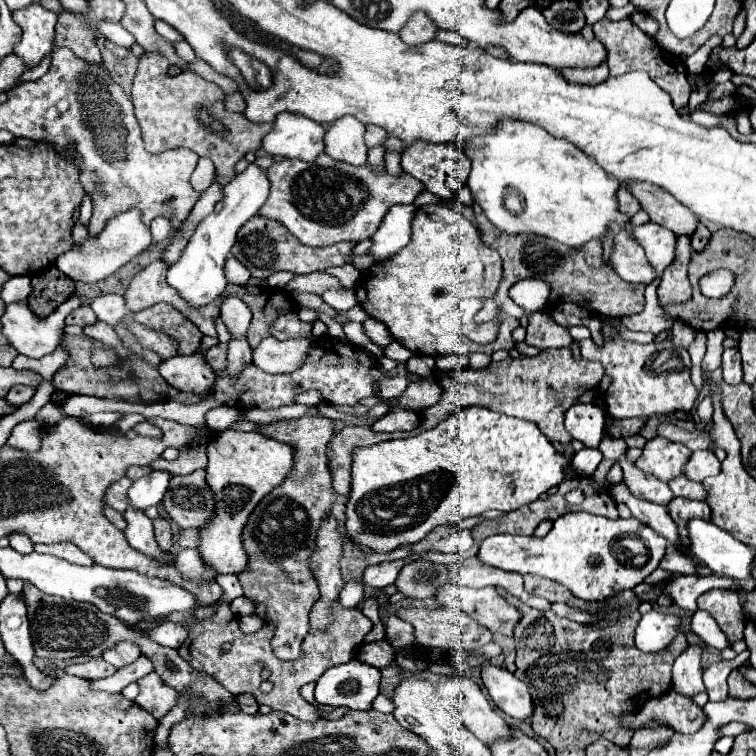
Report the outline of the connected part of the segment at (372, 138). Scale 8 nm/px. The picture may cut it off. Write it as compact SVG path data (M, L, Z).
M367 126L365 130L365 144L367 148L373 148L373 146L383 146L387 140L387 134L383 132L383 128L377 128L377 126Z

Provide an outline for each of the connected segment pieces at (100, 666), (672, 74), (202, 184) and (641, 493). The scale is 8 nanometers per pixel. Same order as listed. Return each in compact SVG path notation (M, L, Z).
M91 658L85 664L67 666L65 672L73 674L73 676L79 676L79 678L85 678L85 680L97 680L97 678L113 676L117 672L117 668L111 666L111 664L107 664L103 658Z
M605 18L597 24L593 24L593 32L595 32L595 38L599 38L607 46L607 52L609 52L607 66L611 70L611 76L619 76L621 72L629 72L629 70L647 70L649 76L671 96L675 108L681 108L687 104L691 86L687 82L687 68L685 68L683 60L661 50L657 46L657 42L651 36L643 34L629 18L619 20L619 22L609 22Z
M199 158L199 164L197 164L195 172L191 174L191 186L195 186L195 190L199 194L203 194L211 186L213 178L215 178L215 166L213 166L213 162L207 160L207 158Z
M627 454L619 456L617 462L619 462L619 466L623 468L623 476L625 476L623 482L629 486L629 490L631 490L633 496L639 496L639 498L651 500L651 502L655 502L655 504L663 504L663 506L669 504L669 500L673 498L673 492L669 490L667 482L661 482L661 480L657 480L657 478L651 476L651 474L643 474L643 472L635 466L635 462L631 462L631 460L627 458Z

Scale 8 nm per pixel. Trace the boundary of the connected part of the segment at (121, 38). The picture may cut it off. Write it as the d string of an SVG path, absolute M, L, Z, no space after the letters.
M105 22L103 26L101 26L101 30L115 42L115 44L119 44L119 46L125 46L125 48L131 48L133 44L135 44L135 38L131 36L131 34L127 34L123 28L121 28L121 24L111 24L111 22Z

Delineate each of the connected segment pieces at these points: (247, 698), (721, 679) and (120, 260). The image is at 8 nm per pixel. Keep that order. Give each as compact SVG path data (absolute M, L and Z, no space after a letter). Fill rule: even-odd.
M239 694L236 699L241 706L241 712L249 712L249 714L257 714L259 712L259 704L251 694Z
M747 649L738 654L733 660L721 660L715 664L709 664L703 670L703 684L707 688L709 700L711 702L721 702L725 700L727 694L727 676L731 674L732 670L739 668L750 657L750 651Z
M133 208L129 212L119 214L117 218L109 220L107 228L99 234L99 238L87 238L87 242L83 246L63 252L56 258L54 265L75 282L79 282L79 280L81 282L99 282L99 280L107 278L109 274L113 274L115 270L119 270L121 266L125 266L129 260L133 260L145 248L149 248L149 244L151 244L151 232L141 222L139 210Z

